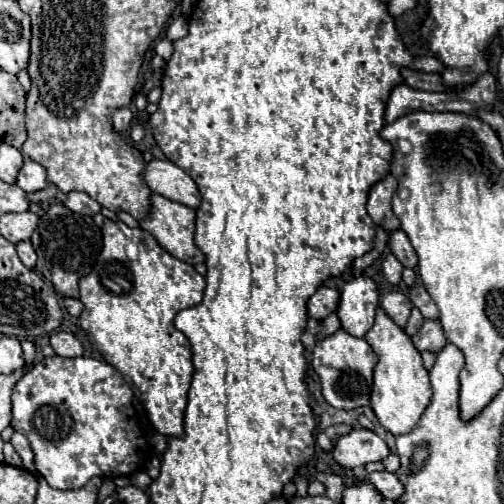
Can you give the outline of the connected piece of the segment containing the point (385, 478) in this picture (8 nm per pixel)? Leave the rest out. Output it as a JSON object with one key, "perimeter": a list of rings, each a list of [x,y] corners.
{"perimeter":[[[383,470],[383,472],[369,472],[369,474],[365,476],[365,480],[371,482],[371,484],[379,490],[379,494],[381,494],[383,498],[399,500],[403,486],[401,486],[401,482],[397,480],[395,474],[391,474],[391,472],[387,472],[387,470]]]}

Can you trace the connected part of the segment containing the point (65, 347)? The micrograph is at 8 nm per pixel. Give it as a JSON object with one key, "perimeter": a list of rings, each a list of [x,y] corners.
{"perimeter":[[[67,332],[51,334],[51,348],[55,350],[57,356],[63,356],[63,358],[77,358],[83,354],[81,342],[73,334],[67,334]]]}

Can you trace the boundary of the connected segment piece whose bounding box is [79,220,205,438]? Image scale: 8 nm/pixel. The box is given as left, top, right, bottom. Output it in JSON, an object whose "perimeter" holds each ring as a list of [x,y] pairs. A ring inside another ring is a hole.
{"perimeter":[[[105,220],[103,250],[93,272],[81,278],[79,290],[79,300],[85,304],[79,320],[93,346],[123,374],[143,402],[153,428],[163,436],[183,438],[183,414],[195,368],[189,340],[173,326],[173,318],[179,310],[201,302],[205,278],[191,264],[165,252],[149,232]],[[129,242],[139,250],[137,260],[129,260],[125,254]]]}

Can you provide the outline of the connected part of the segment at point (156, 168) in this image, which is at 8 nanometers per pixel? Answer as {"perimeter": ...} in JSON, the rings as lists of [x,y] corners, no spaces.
{"perimeter":[[[153,160],[145,168],[147,186],[173,202],[197,208],[201,204],[201,194],[191,176],[187,176],[179,166],[169,160]]]}

